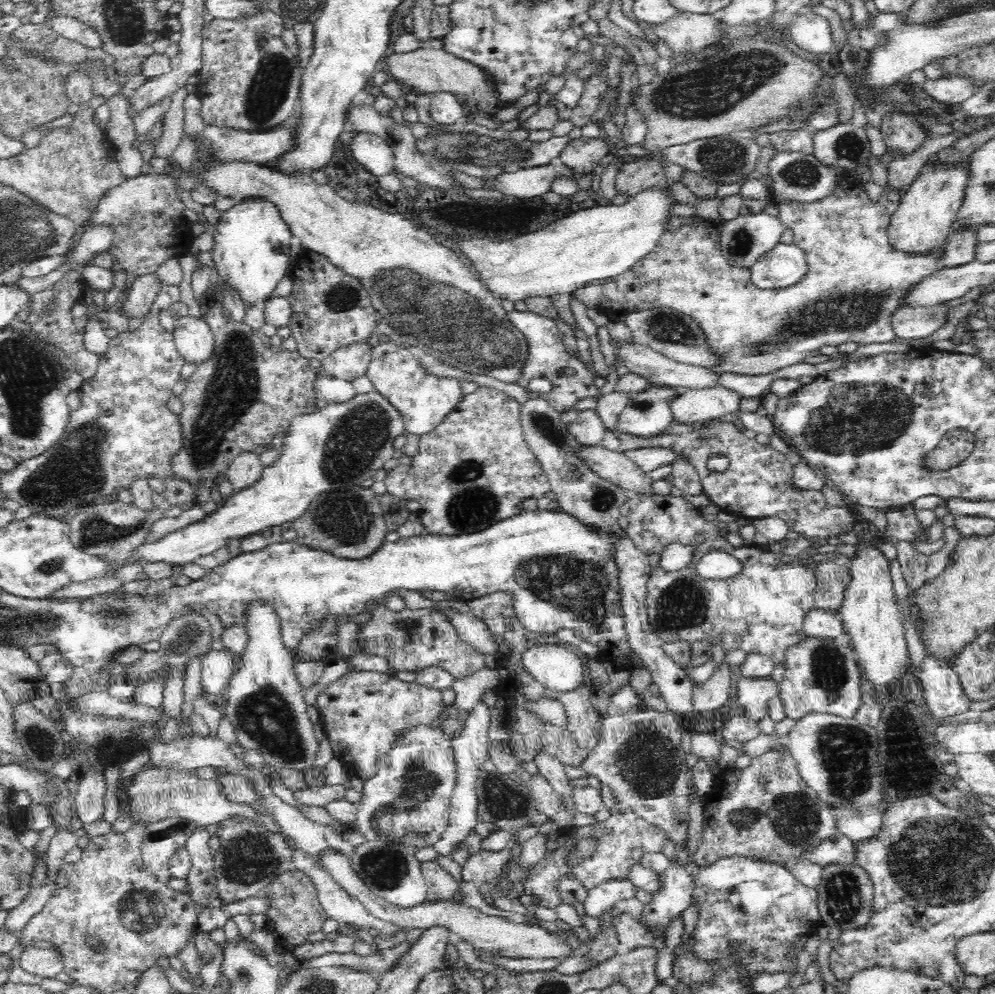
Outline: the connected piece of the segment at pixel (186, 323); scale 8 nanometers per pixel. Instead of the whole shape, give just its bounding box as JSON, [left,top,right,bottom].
[172,317,215,366]

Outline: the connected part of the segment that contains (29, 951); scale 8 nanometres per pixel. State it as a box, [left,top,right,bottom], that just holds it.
[18,947,64,978]

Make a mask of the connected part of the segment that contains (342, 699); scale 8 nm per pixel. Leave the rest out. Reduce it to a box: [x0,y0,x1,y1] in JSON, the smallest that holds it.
[316,670,445,781]

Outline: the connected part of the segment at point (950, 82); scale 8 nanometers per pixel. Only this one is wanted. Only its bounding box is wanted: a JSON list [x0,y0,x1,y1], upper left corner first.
[920,78,976,106]

